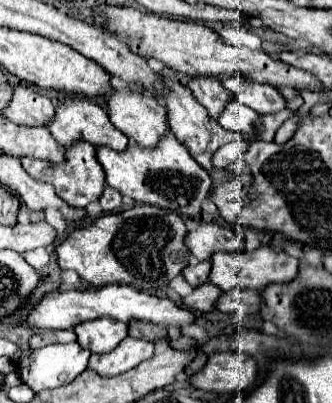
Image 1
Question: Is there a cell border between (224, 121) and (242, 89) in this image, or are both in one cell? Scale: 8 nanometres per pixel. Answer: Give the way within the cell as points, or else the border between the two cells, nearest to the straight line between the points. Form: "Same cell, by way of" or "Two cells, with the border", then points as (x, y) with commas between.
Two cells, with the border (234, 98), (260, 114)

